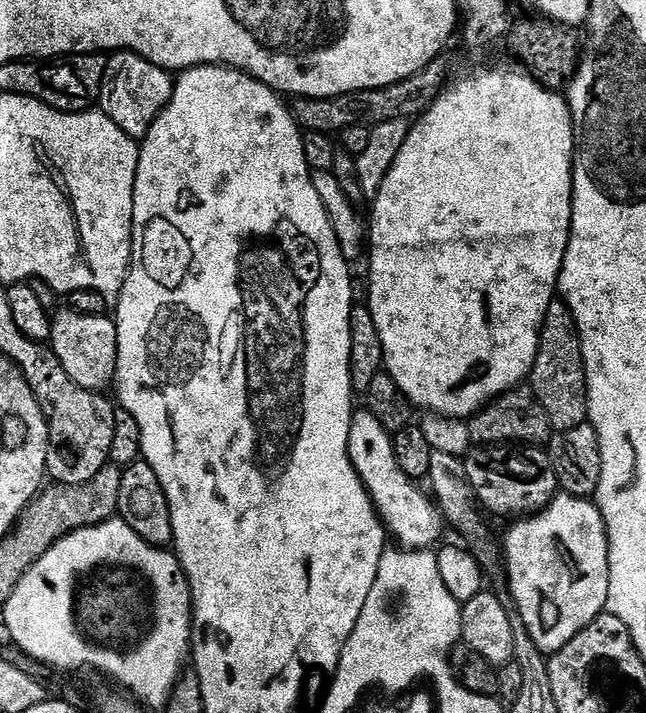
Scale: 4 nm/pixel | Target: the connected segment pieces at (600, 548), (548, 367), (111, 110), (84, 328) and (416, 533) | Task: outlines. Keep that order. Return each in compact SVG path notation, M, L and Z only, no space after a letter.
M557 494L543 512L517 519L513 524L516 525L504 536L504 544L502 540L502 568L506 573L506 591L514 598L518 614L522 614L522 622L526 626L534 646L538 646L540 652L551 654L562 650L562 646L566 646L566 642L570 642L570 638L574 638L574 634L578 634L583 628L590 626L590 622L594 622L594 618L598 618L605 611L608 603L608 532L604 528L604 519L599 508L591 499L567 494Z
M553 299L552 305L548 307L544 315L544 321L540 327L538 354L532 363L531 380L531 395L536 397L542 410L546 410L546 418L552 423L556 432L565 432L587 421L588 383L580 334L576 331L572 311L568 309L563 299Z
M121 50L111 53L108 56L106 74L102 78L99 111L106 112L114 126L118 126L133 140L143 141L144 135L148 133L158 114L170 102L173 83L169 69L159 68L157 64L150 63L136 52Z
M64 306L51 313L51 321L50 347L62 370L66 370L66 374L70 374L70 378L74 378L78 386L91 392L103 393L111 389L118 366L118 330L115 319L108 314L78 314L73 308Z
M356 410L352 414L348 453L354 470L364 483L372 504L384 522L385 529L397 536L399 547L404 550L428 550L432 543L446 532L446 525L433 497L417 481L412 480L398 466L392 449L392 436L367 410Z

